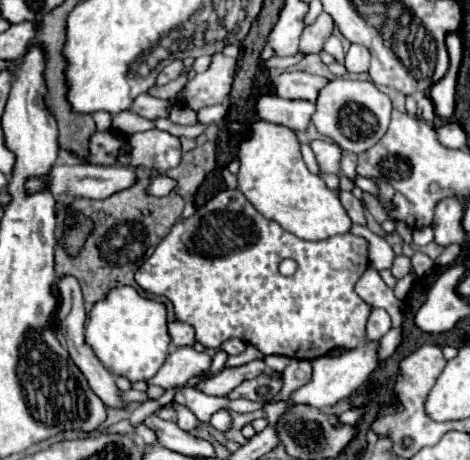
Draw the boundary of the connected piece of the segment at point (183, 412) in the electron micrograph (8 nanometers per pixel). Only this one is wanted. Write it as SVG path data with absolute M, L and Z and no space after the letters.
M169 402L167 404L169 408L175 408L175 412L177 412L177 424L179 424L179 428L183 428L183 430L193 430L193 428L197 428L199 426L199 420L195 418L195 414L189 410L189 408L185 408L185 406L181 406L181 404L177 404L177 402Z

